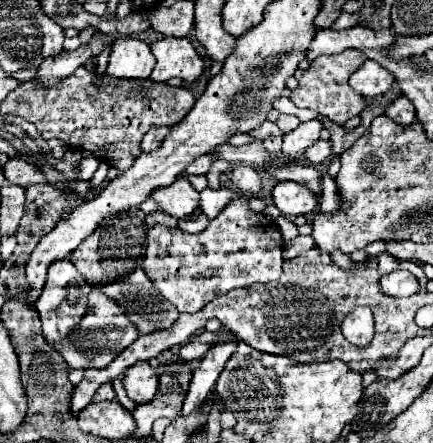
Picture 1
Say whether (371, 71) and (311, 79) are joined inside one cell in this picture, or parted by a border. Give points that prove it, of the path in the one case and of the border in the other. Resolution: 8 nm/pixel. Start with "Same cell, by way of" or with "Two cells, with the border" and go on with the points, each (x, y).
Two cells, with the border (364, 97), (354, 92), (354, 89), (350, 86), (349, 79), (369, 59)

